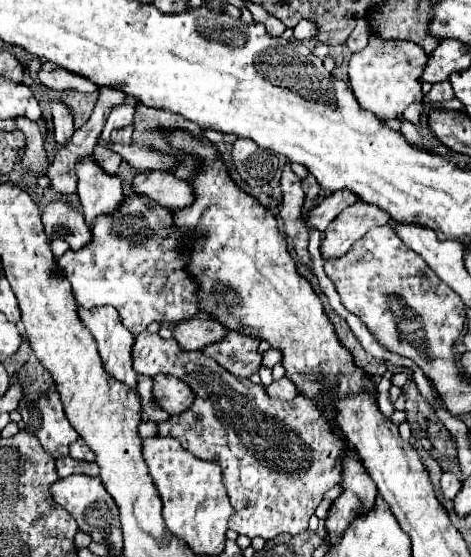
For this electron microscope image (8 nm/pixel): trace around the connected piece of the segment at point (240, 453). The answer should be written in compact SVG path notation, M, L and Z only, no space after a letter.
M141 332L137 338L135 338L135 346L133 346L133 368L137 372L145 372L145 374L169 374L169 376L175 376L183 382L189 384L189 388L195 392L195 400L191 404L191 408L187 412L181 412L177 416L169 416L165 422L157 422L157 436L161 438L177 438L181 442L181 446L185 450L189 450L193 456L197 456L199 460L207 460L207 462L215 462L221 466L223 470L223 482L225 482L225 488L229 492L229 500L231 500L231 506L235 508L235 514L233 518L229 520L229 528L235 530L237 534L243 534L243 536L249 536L249 538L255 538L255 536L261 536L265 540L271 540L275 538L277 534L299 534L303 530L307 530L307 522L309 518L315 514L315 508L319 506L319 502L323 500L323 494L337 486L341 482L341 464L339 464L339 458L343 456L345 452L345 444L341 440L337 440L333 434L331 434L331 426L327 422L327 418L323 418L323 414L319 412L319 408L307 400L305 396L297 396L295 400L291 402L281 402L281 400L273 400L271 396L267 396L265 392L265 386L263 384L253 384L249 378L237 378L233 376L231 372L227 372L225 368L221 368L215 360L203 356L203 352L187 352L183 348L179 348L179 344L171 338L171 340L163 340L159 338L157 334L149 334L149 332Z

